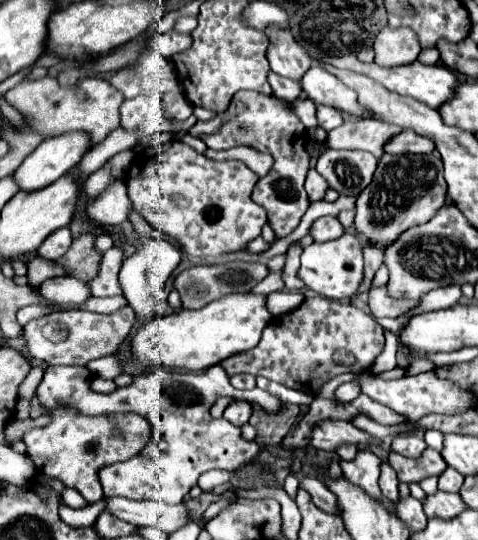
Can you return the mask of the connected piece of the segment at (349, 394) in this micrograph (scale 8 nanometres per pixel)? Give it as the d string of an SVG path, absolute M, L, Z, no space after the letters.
M351 381L341 384L336 392L335 398L341 402L351 402L361 394L358 381Z

